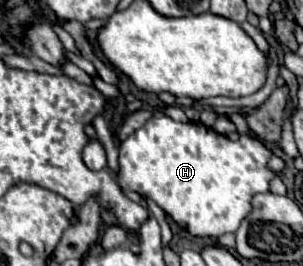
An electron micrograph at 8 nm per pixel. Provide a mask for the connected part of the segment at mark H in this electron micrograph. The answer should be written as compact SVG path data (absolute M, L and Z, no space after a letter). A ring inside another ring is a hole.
M152 116L120 144L118 184L152 198L182 230L192 236L218 238L240 228L240 222L252 212L252 198L256 194L270 192L270 180L276 176L268 168L270 156L272 150L252 134L240 134L238 140L230 140L202 122L176 122L168 116Z

